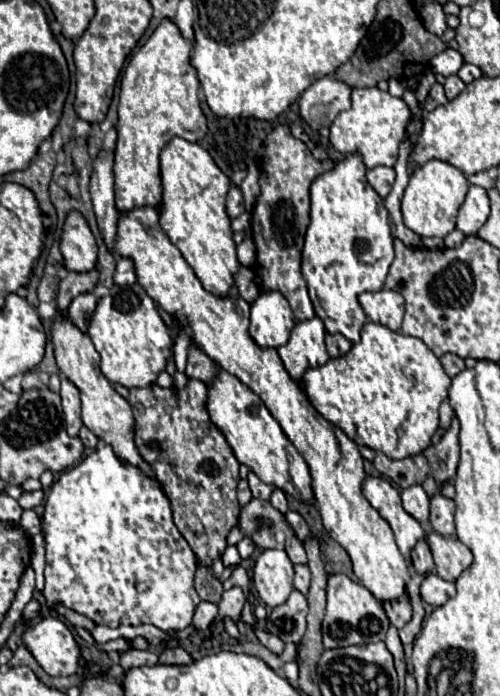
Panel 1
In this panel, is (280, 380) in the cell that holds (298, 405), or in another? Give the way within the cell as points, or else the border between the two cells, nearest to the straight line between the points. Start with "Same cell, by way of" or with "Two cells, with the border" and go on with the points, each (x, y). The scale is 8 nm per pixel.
Same cell, by way of (288, 394)

